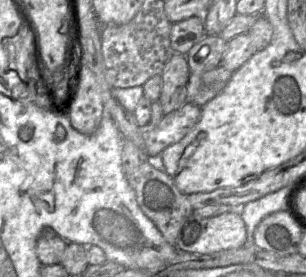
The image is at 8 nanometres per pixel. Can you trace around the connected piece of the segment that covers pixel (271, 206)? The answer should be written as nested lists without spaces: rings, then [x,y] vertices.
[[[289,185],[248,202],[242,207],[241,216],[245,222],[247,232],[247,240],[244,245],[255,245],[254,231],[262,219],[272,213],[284,210],[288,190]]]

